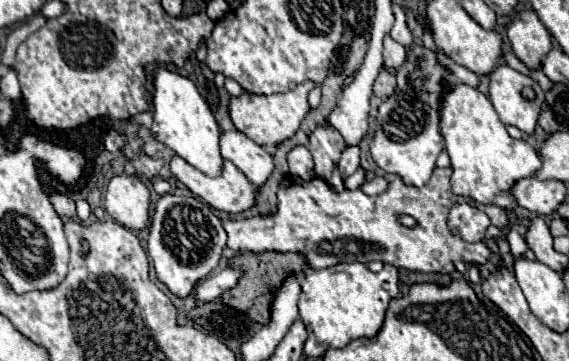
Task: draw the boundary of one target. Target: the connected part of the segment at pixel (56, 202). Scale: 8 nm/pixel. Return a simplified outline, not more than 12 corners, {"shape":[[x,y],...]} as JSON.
{"shape":[[50,195],[60,217],[76,219],[76,203],[68,195]]}

